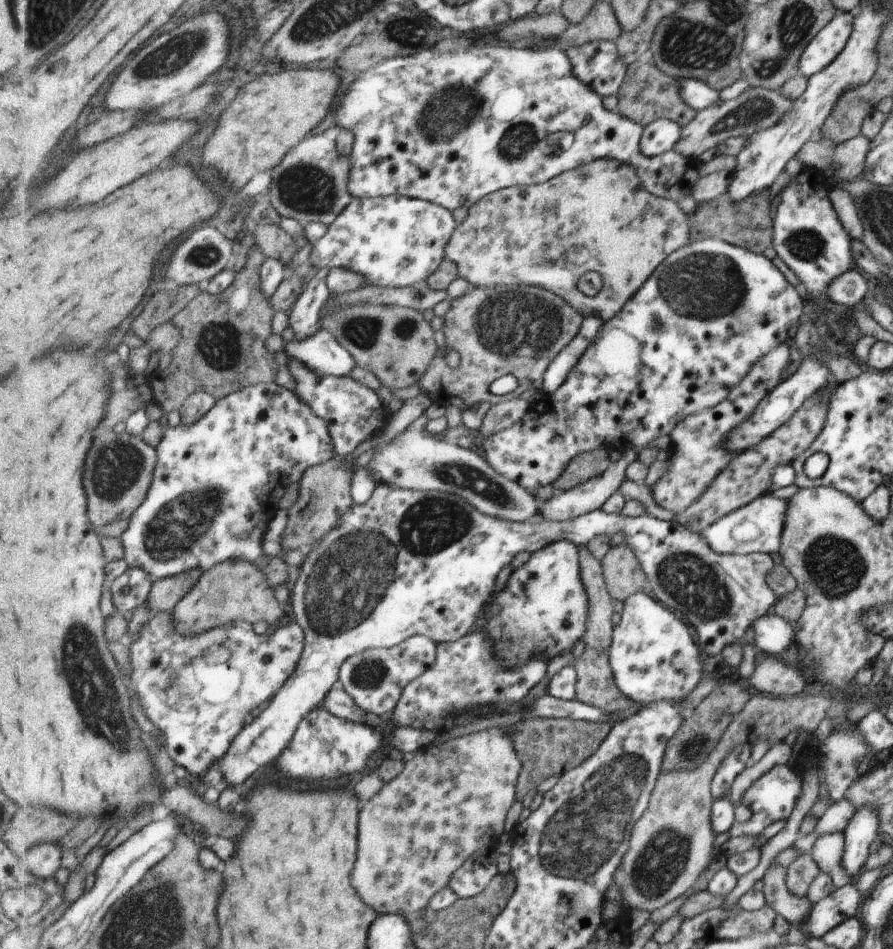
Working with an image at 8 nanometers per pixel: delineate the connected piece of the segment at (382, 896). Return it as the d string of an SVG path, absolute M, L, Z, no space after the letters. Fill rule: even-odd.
M492 728L462 737L456 737L445 741L438 746L431 745L428 748L420 749L414 757L406 762L403 772L388 782L365 806L359 822L359 858L355 862L355 870L351 874L351 882L355 890L359 890L361 898L379 910L379 914L399 913L401 916L409 916L412 912L423 910L430 904L430 900L443 889L450 886L450 880L454 874L474 856L483 849L491 849L495 841L505 830L505 818L509 814L509 808L517 799L518 780L522 771L522 762L518 757L513 741L508 736L510 728Z

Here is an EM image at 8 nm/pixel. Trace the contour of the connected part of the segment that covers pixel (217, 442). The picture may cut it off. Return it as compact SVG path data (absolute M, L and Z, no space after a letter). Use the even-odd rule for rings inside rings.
M258 383L255 386L243 387L235 394L227 395L227 398L218 399L215 406L192 425L185 425L181 422L176 427L167 427L164 432L161 444L157 447L158 465L154 470L154 480L150 486L150 492L146 501L138 508L134 516L129 518L129 524L122 533L121 539L124 546L124 559L134 569L146 570L153 580L166 579L185 573L191 569L201 569L209 572L214 567L226 563L227 561L249 561L254 563L264 552L263 541L267 534L267 527L271 524L271 519L279 512L279 502L287 498L287 490L291 486L300 486L303 475L307 469L315 465L327 462L337 454L334 451L334 440L330 433L328 422L321 418L303 399L291 390L283 388L276 383Z

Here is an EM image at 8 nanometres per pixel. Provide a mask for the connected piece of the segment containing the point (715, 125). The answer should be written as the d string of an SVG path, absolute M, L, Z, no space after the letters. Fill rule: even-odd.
M749 87L730 100L717 100L715 104L696 111L694 117L683 127L682 140L675 145L670 155L673 152L681 153L691 162L700 159L703 152L715 148L729 137L750 137L753 133L775 126L790 109L792 102L779 91L761 87Z

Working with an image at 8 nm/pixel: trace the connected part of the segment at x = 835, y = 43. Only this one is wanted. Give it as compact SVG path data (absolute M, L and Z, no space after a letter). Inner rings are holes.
M837 10L829 24L825 25L810 40L799 62L799 74L810 78L826 68L846 46L853 32L853 14Z

